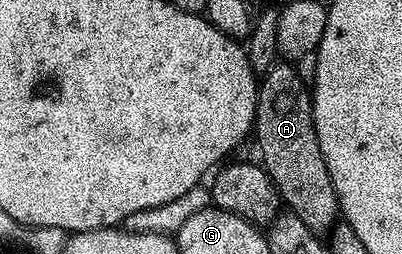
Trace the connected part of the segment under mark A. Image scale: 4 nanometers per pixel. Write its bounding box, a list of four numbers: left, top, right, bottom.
[253,62,338,235]

